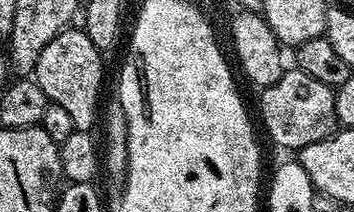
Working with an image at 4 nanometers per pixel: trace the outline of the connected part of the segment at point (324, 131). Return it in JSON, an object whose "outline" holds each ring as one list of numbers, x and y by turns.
{"outline":[[287,69,279,80,273,85,262,88,259,99,259,115,263,118,263,127,271,134,271,139,279,147,292,147,298,149,308,147,322,139,328,139,337,130,335,117,335,91,329,85,321,85,309,73,298,69]]}

